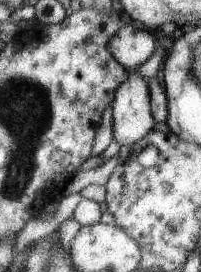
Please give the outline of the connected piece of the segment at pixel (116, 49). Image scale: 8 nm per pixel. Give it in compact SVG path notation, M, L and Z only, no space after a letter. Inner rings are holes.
M133 22L113 35L109 49L115 59L130 71L141 67L155 53L158 46L157 36L157 32Z

